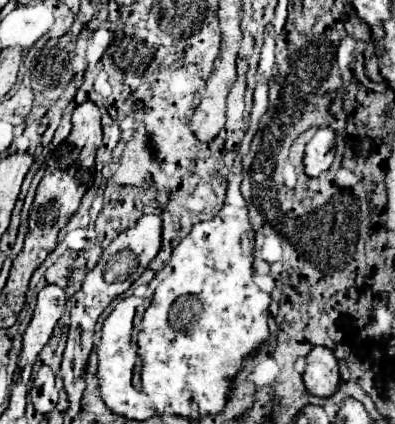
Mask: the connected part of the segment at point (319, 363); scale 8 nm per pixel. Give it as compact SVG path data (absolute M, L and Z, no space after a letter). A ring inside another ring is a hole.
M317 346L307 356L307 368L303 374L305 386L313 396L333 396L339 388L339 364L333 350Z

